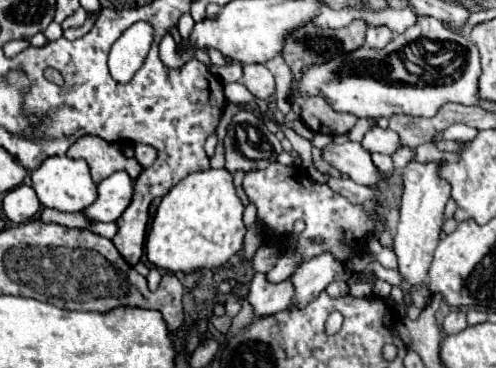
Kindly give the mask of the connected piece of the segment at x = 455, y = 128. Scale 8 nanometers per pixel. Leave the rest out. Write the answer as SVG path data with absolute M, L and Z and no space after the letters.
M452 125L448 127L442 135L438 135L434 141L438 139L456 139L456 141L472 141L478 135L478 129L468 127L468 125Z

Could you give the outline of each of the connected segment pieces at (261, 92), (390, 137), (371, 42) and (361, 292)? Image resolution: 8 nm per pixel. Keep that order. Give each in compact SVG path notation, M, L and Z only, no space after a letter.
M246 65L242 83L256 99L266 99L274 93L274 77L264 65Z
M378 125L372 127L366 135L364 135L364 141L362 141L362 147L366 147L366 151L374 153L384 153L384 155L392 155L394 151L398 151L402 147L400 143L400 137L396 131L392 129L380 129Z
M370 27L366 31L366 45L372 49L384 49L392 39L392 31L388 27Z
M360 277L350 285L350 293L354 297L366 297L372 293L372 281L368 277Z

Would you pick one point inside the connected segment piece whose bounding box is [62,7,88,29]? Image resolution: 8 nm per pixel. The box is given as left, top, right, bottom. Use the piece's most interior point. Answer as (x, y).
(79, 17)

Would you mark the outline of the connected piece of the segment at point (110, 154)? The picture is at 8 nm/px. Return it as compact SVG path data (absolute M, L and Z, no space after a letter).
M82 137L78 139L66 153L70 159L84 159L90 167L92 179L100 183L114 171L128 171L132 179L136 179L142 171L142 167L136 163L136 159L124 157L120 147L116 143L106 143L104 139L98 137Z

